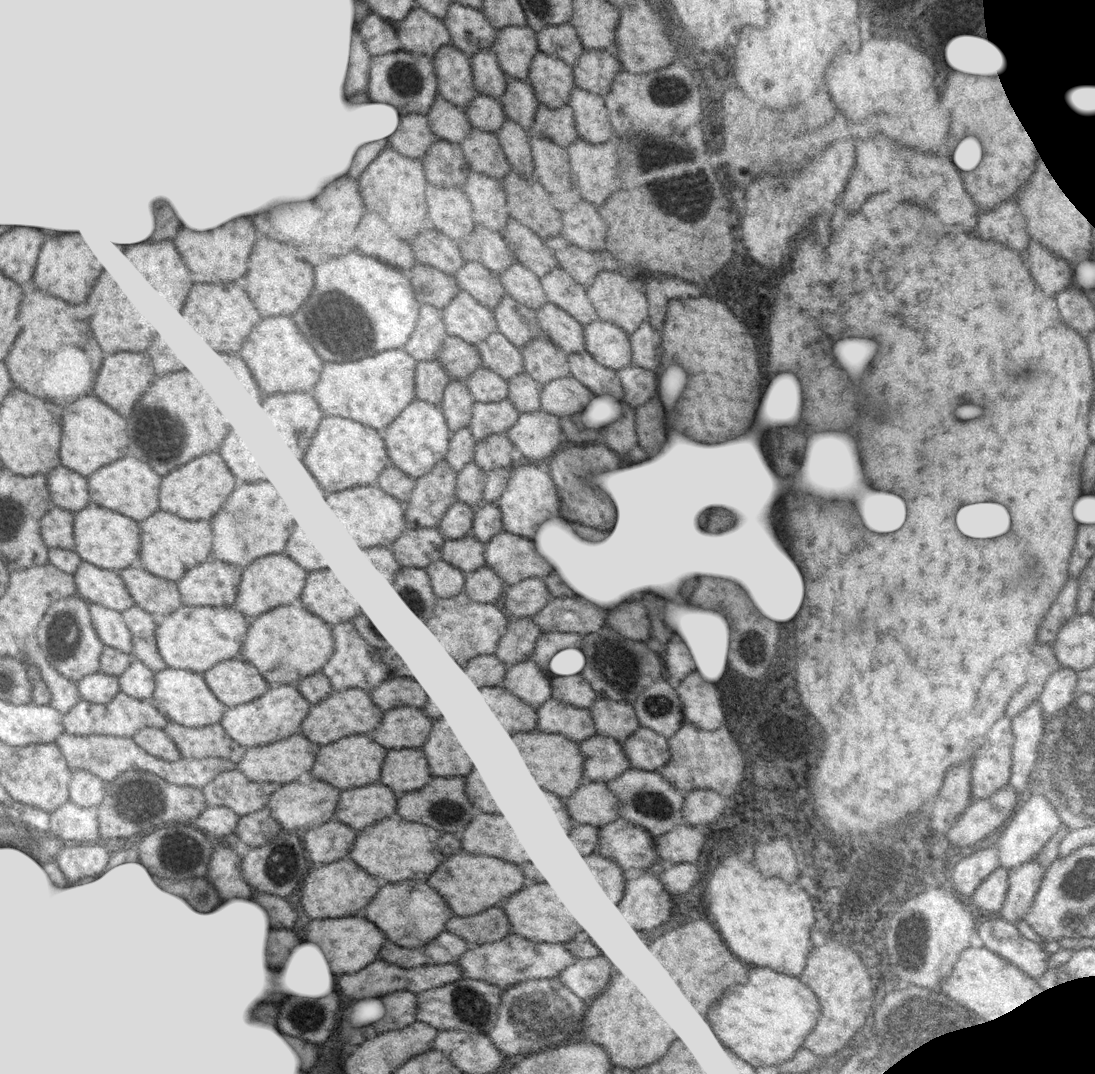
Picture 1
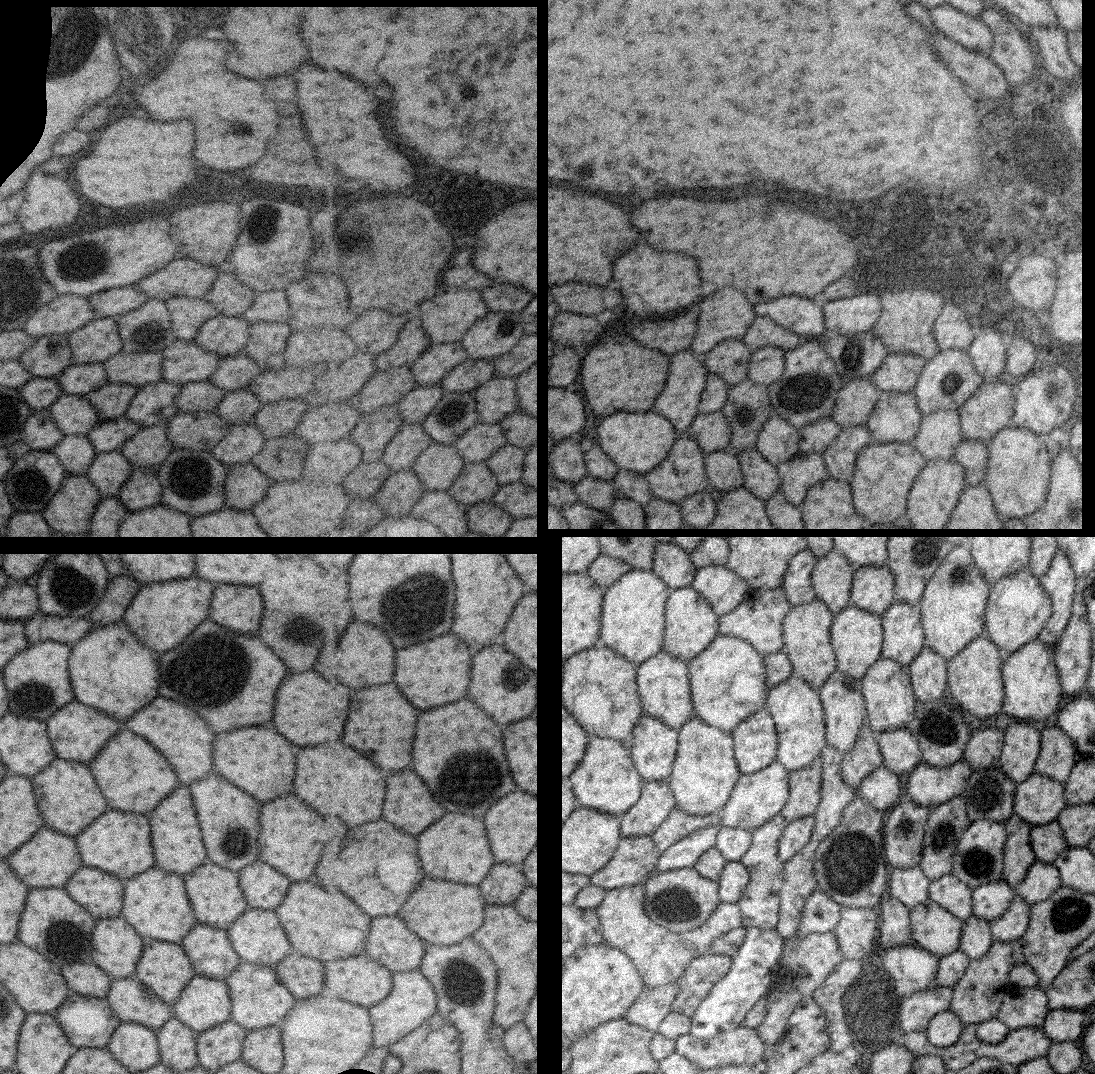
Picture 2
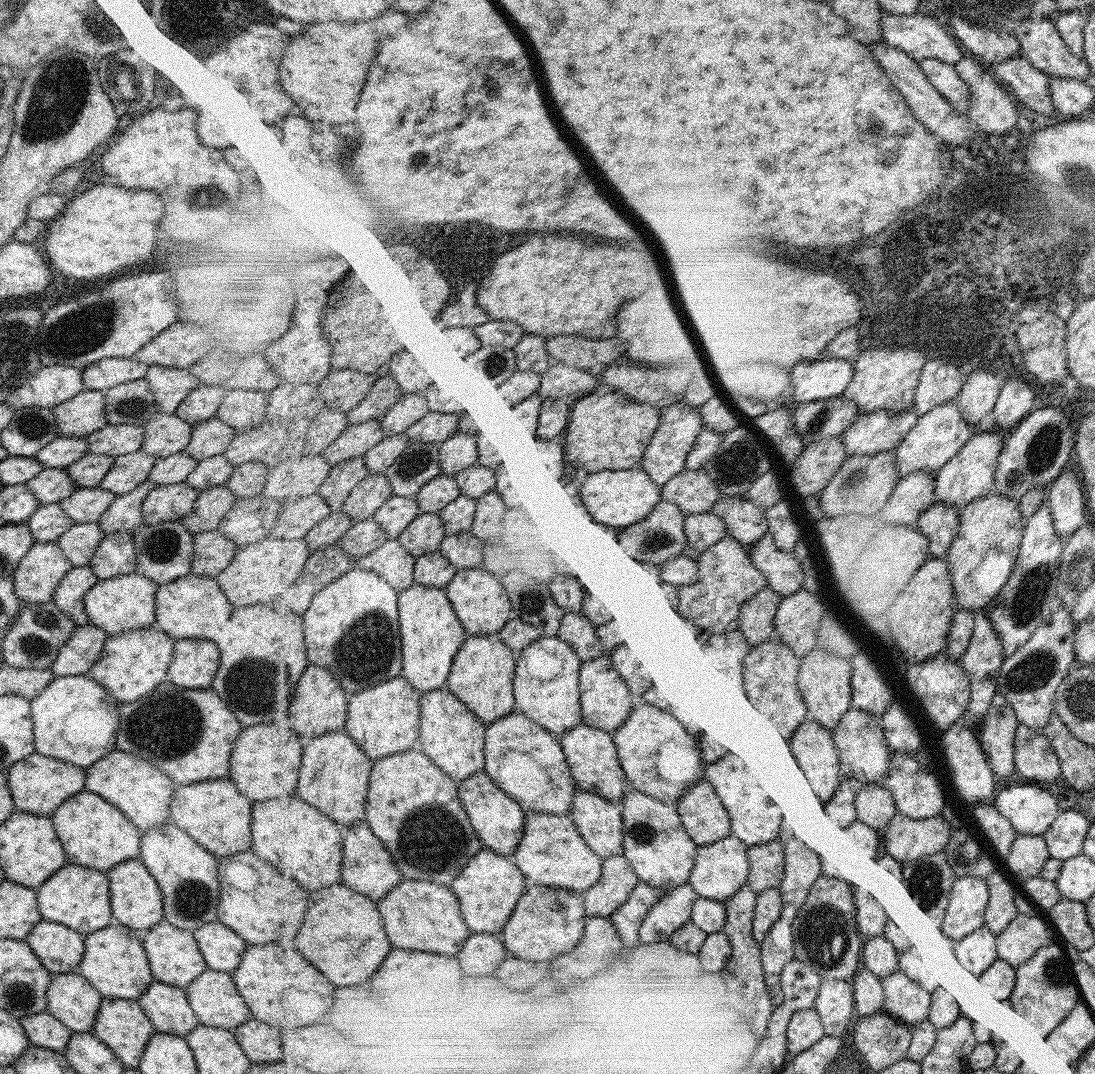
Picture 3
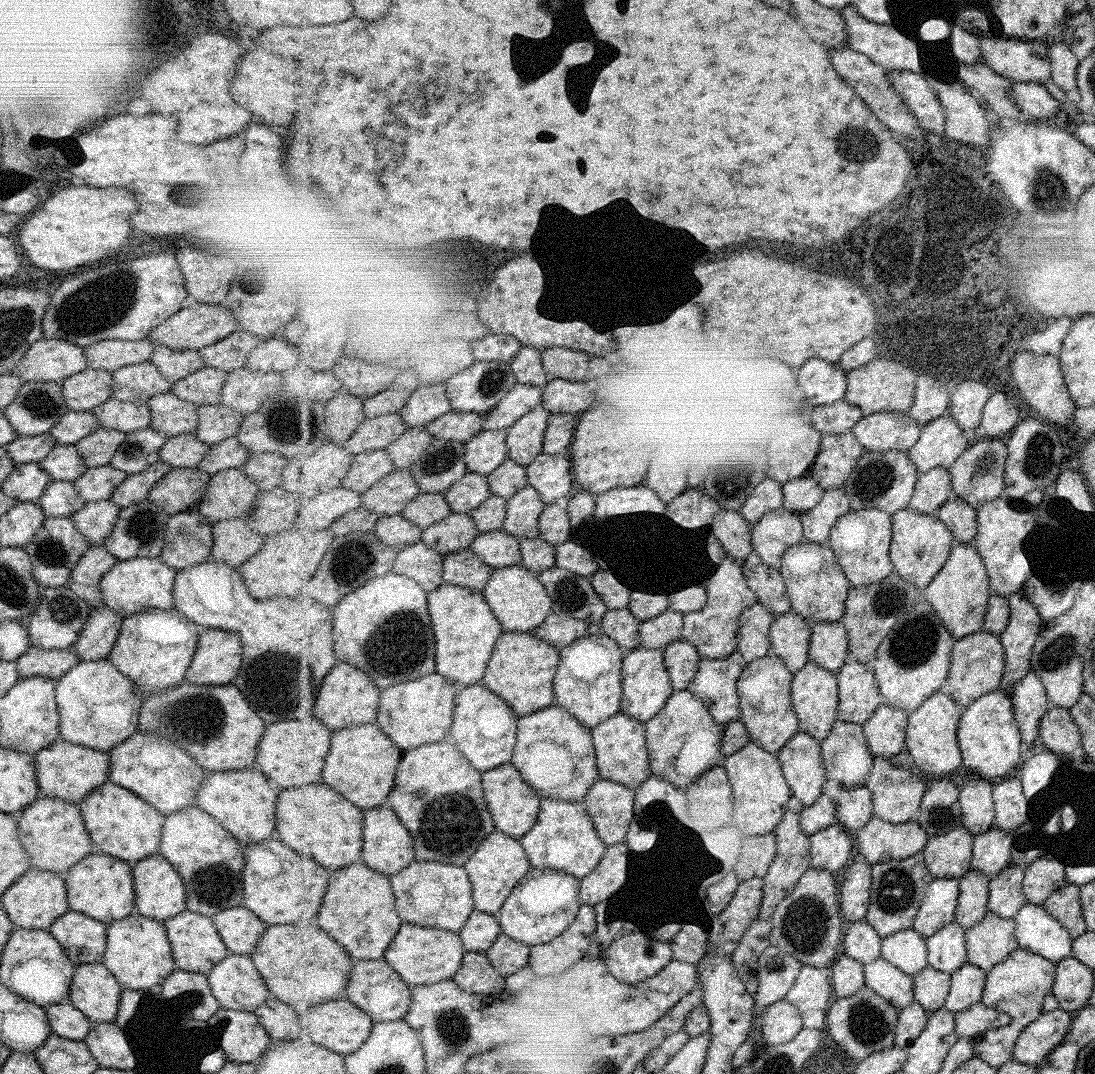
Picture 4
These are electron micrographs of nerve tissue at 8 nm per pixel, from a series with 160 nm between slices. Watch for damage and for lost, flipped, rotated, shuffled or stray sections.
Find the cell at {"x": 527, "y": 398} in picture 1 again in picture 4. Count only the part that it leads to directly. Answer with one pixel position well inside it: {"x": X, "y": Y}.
{"x": 509, "y": 480}

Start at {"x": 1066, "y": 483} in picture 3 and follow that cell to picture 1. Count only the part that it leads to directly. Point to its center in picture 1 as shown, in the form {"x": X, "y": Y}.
{"x": 587, "y": 978}

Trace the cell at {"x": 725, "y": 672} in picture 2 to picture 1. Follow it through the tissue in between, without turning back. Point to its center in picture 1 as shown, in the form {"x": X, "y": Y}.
{"x": 288, "y": 644}

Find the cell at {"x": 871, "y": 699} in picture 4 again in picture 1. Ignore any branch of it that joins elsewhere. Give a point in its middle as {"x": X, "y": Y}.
{"x": 361, "y": 808}

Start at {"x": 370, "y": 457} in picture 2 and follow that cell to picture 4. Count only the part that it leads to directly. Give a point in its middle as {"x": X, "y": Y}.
{"x": 371, "y": 468}

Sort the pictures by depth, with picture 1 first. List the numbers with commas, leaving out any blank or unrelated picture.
1, 2, 3, 4

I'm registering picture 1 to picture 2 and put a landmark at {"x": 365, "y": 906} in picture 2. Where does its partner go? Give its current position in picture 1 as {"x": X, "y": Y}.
{"x": 20, "y": 359}

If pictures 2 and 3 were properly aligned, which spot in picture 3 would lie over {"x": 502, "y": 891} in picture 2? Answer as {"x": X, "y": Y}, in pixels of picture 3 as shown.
{"x": 479, "y": 964}

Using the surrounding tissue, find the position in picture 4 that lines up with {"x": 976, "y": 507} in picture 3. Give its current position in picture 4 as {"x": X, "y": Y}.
{"x": 983, "y": 511}

